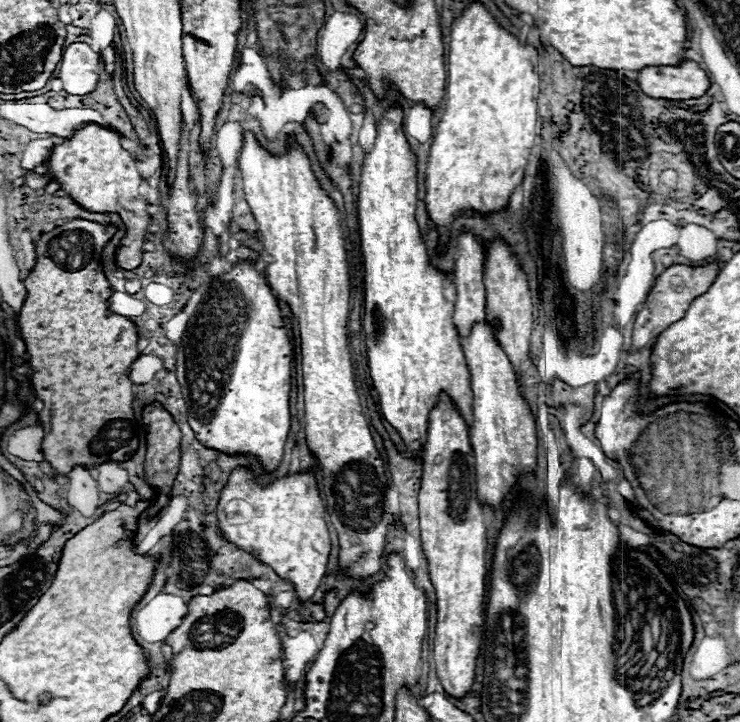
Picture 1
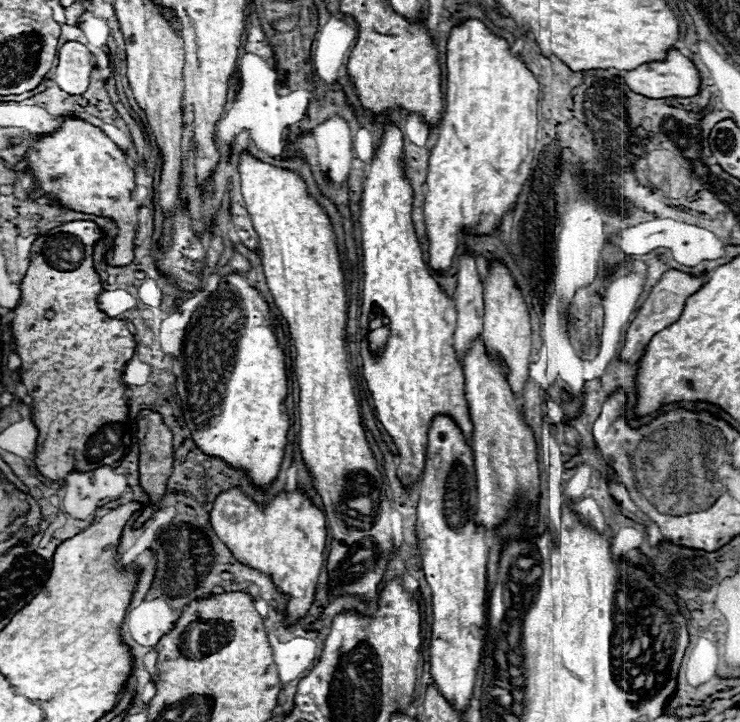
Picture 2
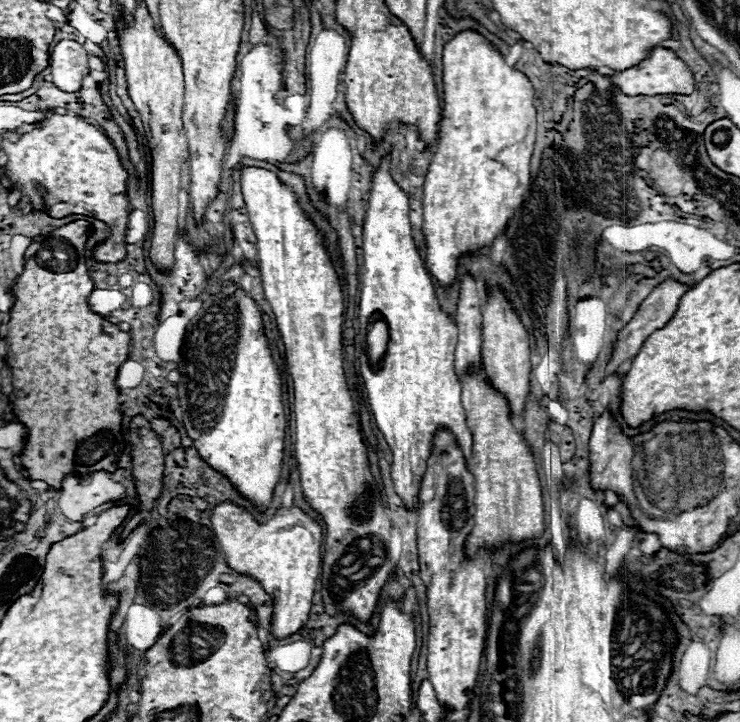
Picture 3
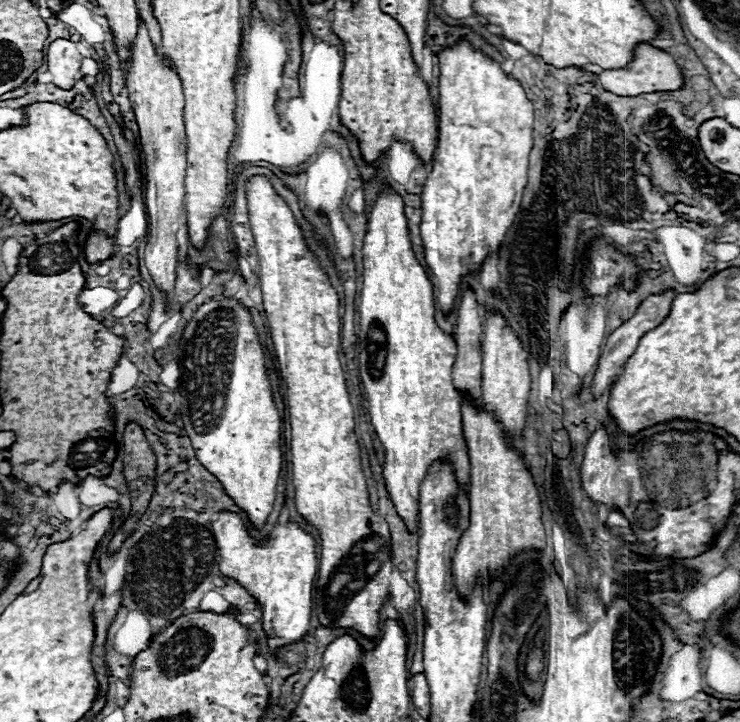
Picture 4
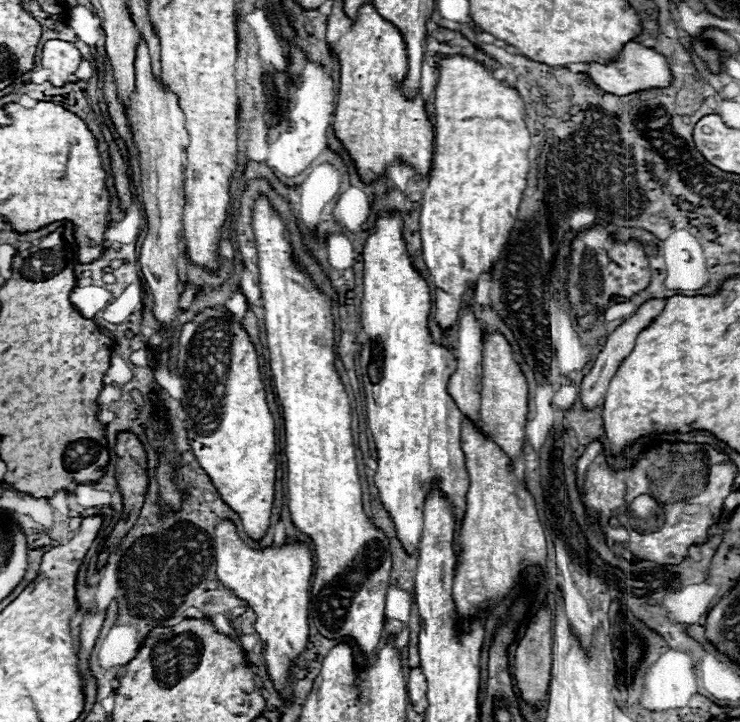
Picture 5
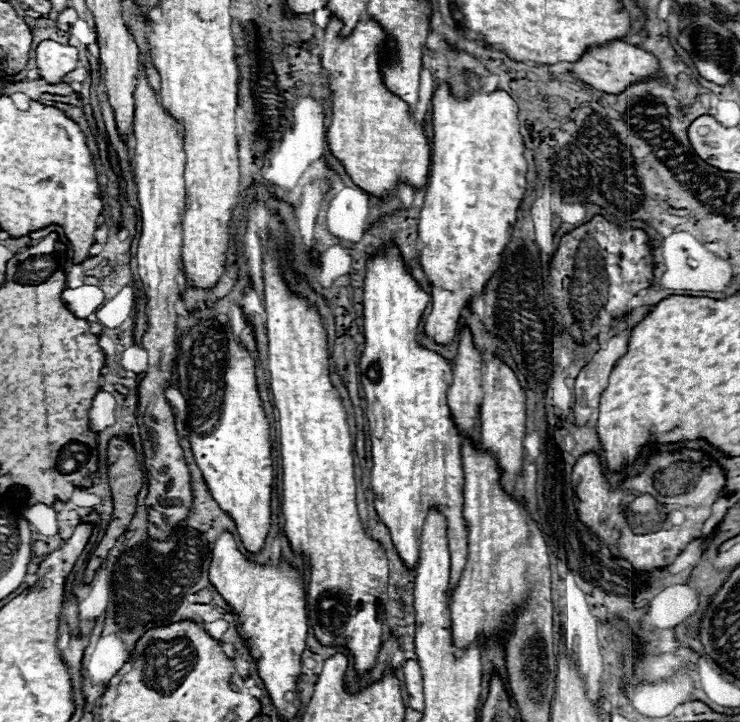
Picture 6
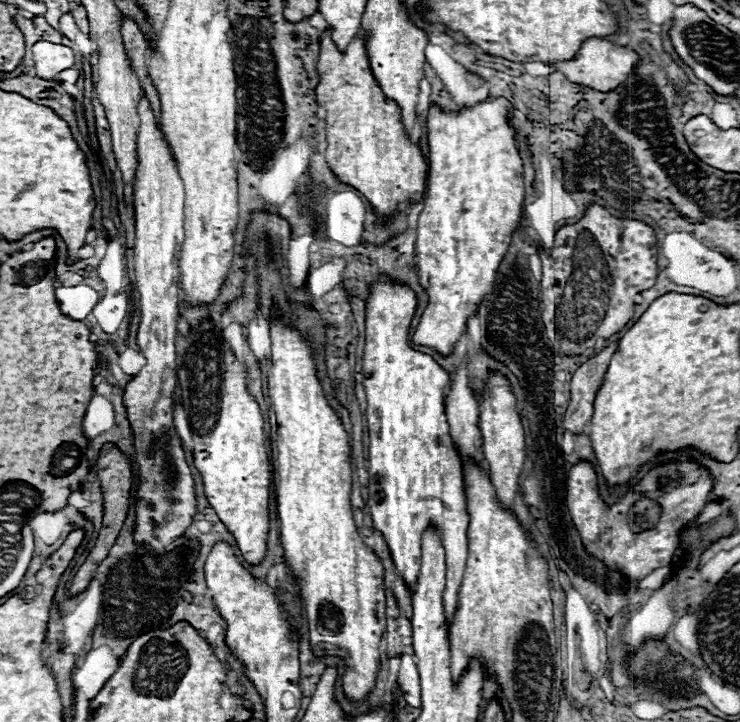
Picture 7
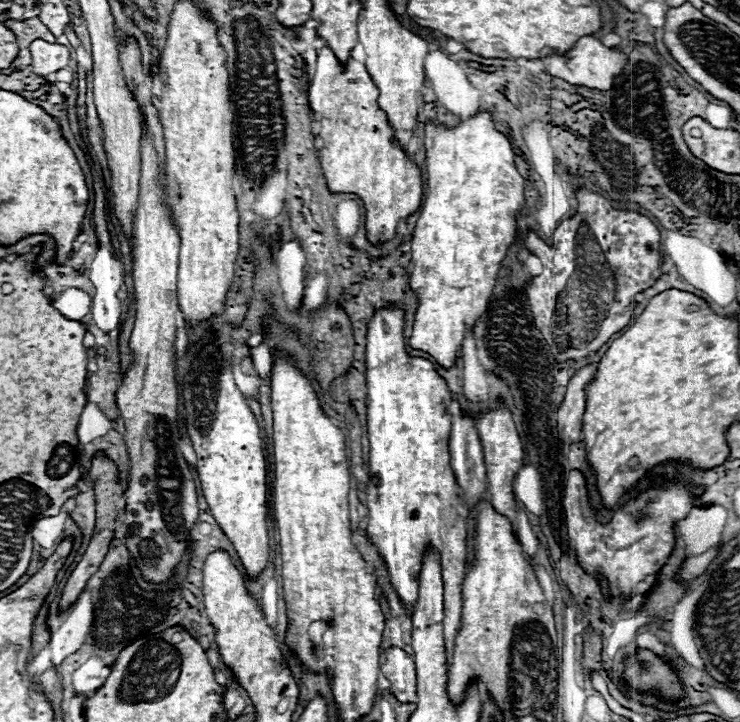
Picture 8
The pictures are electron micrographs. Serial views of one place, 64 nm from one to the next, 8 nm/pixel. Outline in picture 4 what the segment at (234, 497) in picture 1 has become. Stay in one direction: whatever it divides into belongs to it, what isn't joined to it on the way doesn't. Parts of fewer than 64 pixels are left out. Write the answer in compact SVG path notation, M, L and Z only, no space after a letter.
M218 512L212 522L216 546L220 550L222 576L236 580L262 608L262 630L268 638L270 654L280 648L300 642L310 630L312 586L318 572L316 540L298 524L276 524L270 538L258 542L250 538L246 522L240 514Z

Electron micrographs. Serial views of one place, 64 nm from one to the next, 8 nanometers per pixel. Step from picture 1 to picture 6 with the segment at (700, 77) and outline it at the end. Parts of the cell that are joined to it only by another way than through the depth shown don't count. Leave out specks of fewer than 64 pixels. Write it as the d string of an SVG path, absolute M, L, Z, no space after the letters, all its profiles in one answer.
M614 40L614 42L604 44L604 46L590 46L590 48L586 48L586 52L582 54L582 58L576 60L576 62L572 62L570 74L574 78L578 78L580 82L586 82L586 84L594 86L600 92L618 94L630 82L656 72L656 68L658 68L658 62L656 62L656 58L652 54L636 48L634 44L626 44L626 42Z

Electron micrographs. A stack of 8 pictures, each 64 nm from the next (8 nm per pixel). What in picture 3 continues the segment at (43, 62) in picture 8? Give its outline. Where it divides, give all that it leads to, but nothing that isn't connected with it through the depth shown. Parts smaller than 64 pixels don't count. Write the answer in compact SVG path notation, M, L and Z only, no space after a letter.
M60 40L50 52L52 82L64 92L76 92L88 74L88 54L74 40Z

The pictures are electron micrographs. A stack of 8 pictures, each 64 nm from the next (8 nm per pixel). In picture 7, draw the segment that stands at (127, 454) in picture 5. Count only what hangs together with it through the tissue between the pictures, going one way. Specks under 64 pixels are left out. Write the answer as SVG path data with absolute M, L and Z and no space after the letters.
M106 444L102 450L100 450L100 456L96 460L96 466L98 466L98 480L100 480L100 490L102 490L102 500L104 500L104 512L102 512L102 530L98 534L98 540L94 544L94 548L90 550L90 554L86 556L84 564L78 568L74 580L72 580L72 586L70 586L70 596L78 596L80 592L84 592L96 572L96 568L100 566L100 562L108 556L110 552L110 546L114 544L116 540L116 534L118 530L122 528L124 524L124 518L128 514L128 508L130 508L130 490L132 490L132 482L134 482L134 476L132 476L132 468L130 468L130 460L126 456L122 456L118 452L118 448L114 448L112 444Z

